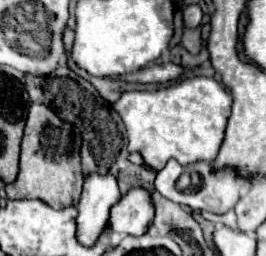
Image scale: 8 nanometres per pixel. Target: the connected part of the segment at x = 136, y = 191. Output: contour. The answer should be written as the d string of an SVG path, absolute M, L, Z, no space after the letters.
M132 188L110 212L114 232L142 236L154 220L152 194L146 188Z

